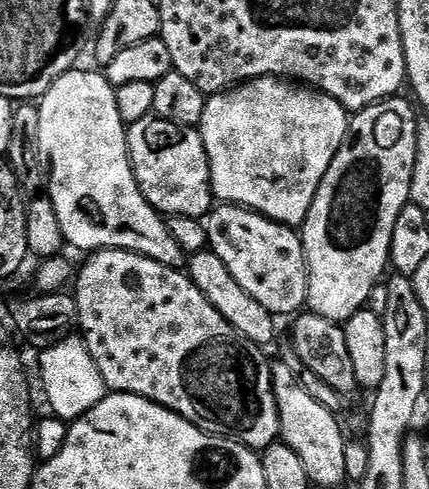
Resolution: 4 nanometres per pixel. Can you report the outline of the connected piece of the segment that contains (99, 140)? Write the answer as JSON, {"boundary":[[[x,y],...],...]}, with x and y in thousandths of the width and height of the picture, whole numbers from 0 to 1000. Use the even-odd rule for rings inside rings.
{"boundary":[[[191,137],[154,147],[91,204],[89,227],[91,301],[112,331],[112,409],[131,423],[131,448],[140,448],[154,501],[175,501],[198,513],[296,509],[345,530],[364,530],[364,538],[382,538],[382,546],[424,550],[436,540],[438,519],[410,489],[401,489],[380,438],[352,423],[322,380],[312,337],[303,331],[303,303],[294,299],[298,264],[280,243],[268,176],[245,151],[196,145]]]}

